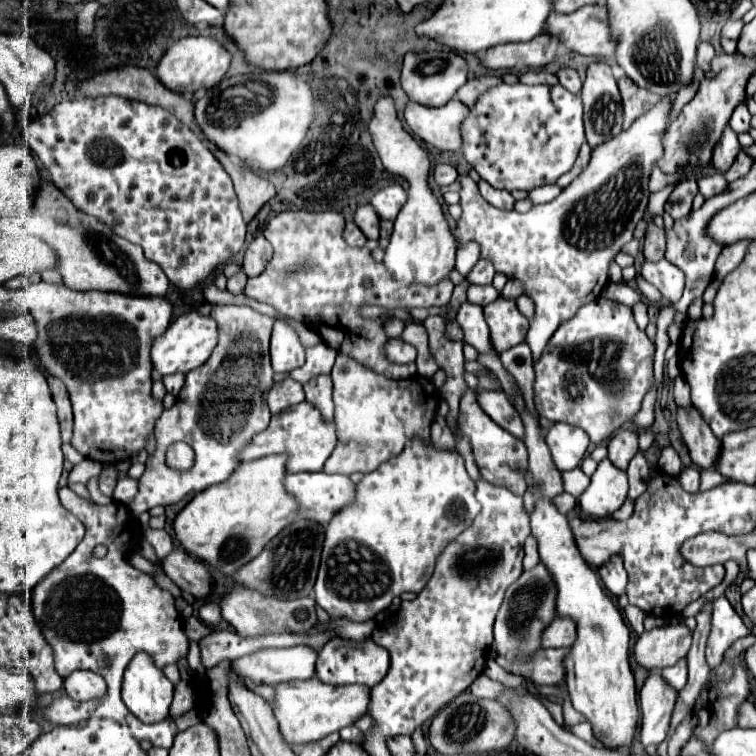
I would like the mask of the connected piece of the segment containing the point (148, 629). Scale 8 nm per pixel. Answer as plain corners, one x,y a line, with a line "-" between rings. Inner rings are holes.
69,487
59,489
59,499
87,531
77,549
31,591
31,607
45,641
53,647
55,667
77,667
99,673
107,683
107,691
101,699
91,701
55,697
51,705
39,705
33,711
21,709
21,713
49,725
71,725
89,717
109,717
127,725
137,741
147,739
153,747
169,749
175,737
170,727
170,716
149,725
133,719
121,701
121,681
125,667
139,649
145,649
159,667
177,663
187,655
189,639
183,631
183,619
175,609
175,599
171,593
159,589
151,575
141,573
127,563
141,539
139,523
131,517
127,505
93,505
77,497
-
97,545
107,547
107,555
103,559
93,557
93,549

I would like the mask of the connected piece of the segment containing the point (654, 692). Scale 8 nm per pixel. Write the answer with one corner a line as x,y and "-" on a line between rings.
651,673
639,691
641,709
641,745
659,745
667,737
667,725
671,719
671,709
675,707
675,691
663,685
659,673

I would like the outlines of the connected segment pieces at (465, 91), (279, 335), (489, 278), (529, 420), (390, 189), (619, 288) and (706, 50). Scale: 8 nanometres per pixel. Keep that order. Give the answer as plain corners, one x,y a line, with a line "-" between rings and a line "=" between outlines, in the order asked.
497,75
473,77
473,79
469,79
469,81
459,89
457,97
459,97
461,103
465,103
467,107
471,107
471,105
475,105
475,99
477,99
487,87
493,87
493,85
497,85
497,83
501,83
501,79
499,79
=
275,321
271,335
271,365
275,373
289,373
305,363
305,349
299,341
297,331
283,323
=
479,259
479,261
475,263
475,267
469,271
467,281
469,281
471,285
491,285
491,283
493,283
493,277
495,277
495,269
493,269
491,261
=
517,387
517,395
513,399
513,407
519,411
519,415
523,419
523,425
525,425
523,443
529,451
529,469
531,469
531,473
535,473
535,479
543,485
543,493
547,493
547,497
561,495
565,491
561,471
555,467
555,463
551,459
551,451
545,443
545,437
541,435
539,419
527,409
523,393
521,393
519,387
=
393,183
393,185
387,185
383,187
381,191
377,191
371,201
373,209
377,211
377,215
381,219
395,219
397,213
401,211
401,207
407,203
407,193
403,191
403,187
399,183
=
609,283
605,289
603,289
603,297
611,299
611,301
617,301
617,303
625,304
629,307
633,307
637,301
643,301
641,293
637,293
633,287
629,285
617,285
617,283
=
701,43
699,45
699,51
697,51
697,65
703,67
705,71
711,67
711,59
715,57
715,51
709,43

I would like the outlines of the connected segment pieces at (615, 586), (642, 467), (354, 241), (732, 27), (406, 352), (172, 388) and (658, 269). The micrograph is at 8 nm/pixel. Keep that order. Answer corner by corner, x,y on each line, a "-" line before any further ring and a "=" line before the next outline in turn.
611,561
611,565
603,565
599,567
599,575
605,583
605,587
615,595
621,597
627,593
627,571
623,569
623,565
619,565
619,561
=
637,453
627,469
627,477
629,477
629,499
637,501
639,495
647,489
649,483
649,465
645,461
645,457
641,453
=
349,221
349,223
345,225
343,239
345,239
345,243
347,243
347,245
351,245
351,247
363,247
363,245
365,245
365,241
367,241
367,239
363,237
361,229
359,229
353,221
=
741,19
739,21
727,21
727,25
723,27
721,35
727,37
727,39
737,39
739,33
741,33
741,27
743,27
743,21
=
391,339
391,341
387,341
387,343
383,345
383,353
385,353
385,357
387,357
391,363
395,361
395,365
413,363
413,361
415,361
415,355
417,355
415,347
409,345
409,343
405,343
405,341
401,341
401,339
=
173,373
173,375
163,377
163,385
165,385
167,393
177,395
177,393
181,391
181,387
183,387
183,379
185,379
185,375
183,375
183,373
=
667,259
645,261
641,267
641,275
645,281
649,281
651,285
655,285
661,291
665,301
669,303
679,301
683,293
683,285
685,285
685,275
679,267
675,267

